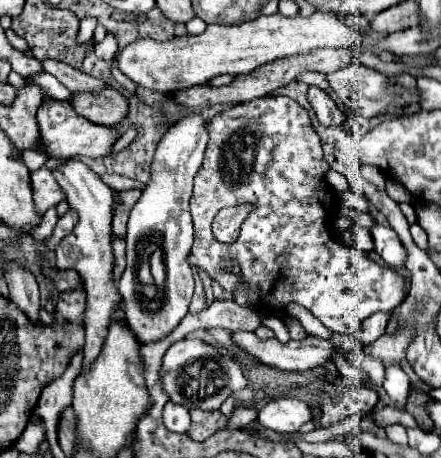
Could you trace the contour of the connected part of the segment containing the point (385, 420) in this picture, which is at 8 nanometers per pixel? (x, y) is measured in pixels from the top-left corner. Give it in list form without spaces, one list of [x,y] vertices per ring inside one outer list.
[[[387,405],[377,413],[371,413],[376,424],[385,428],[391,424],[400,424],[404,427],[416,427],[416,421],[407,412],[396,410],[393,406]]]

